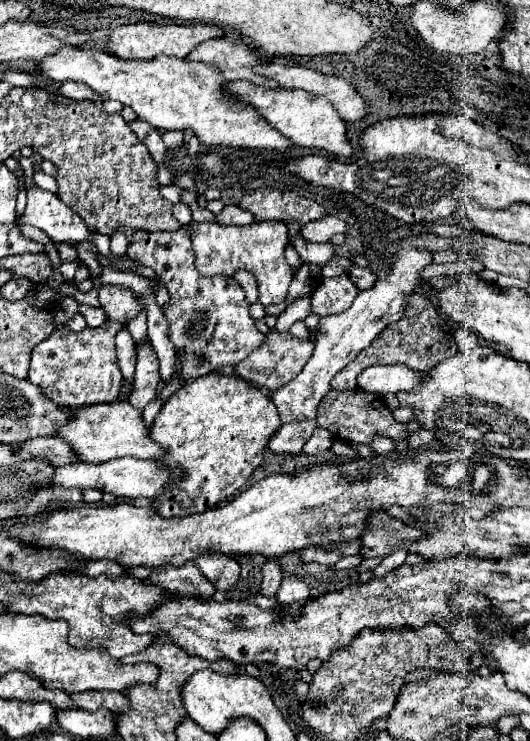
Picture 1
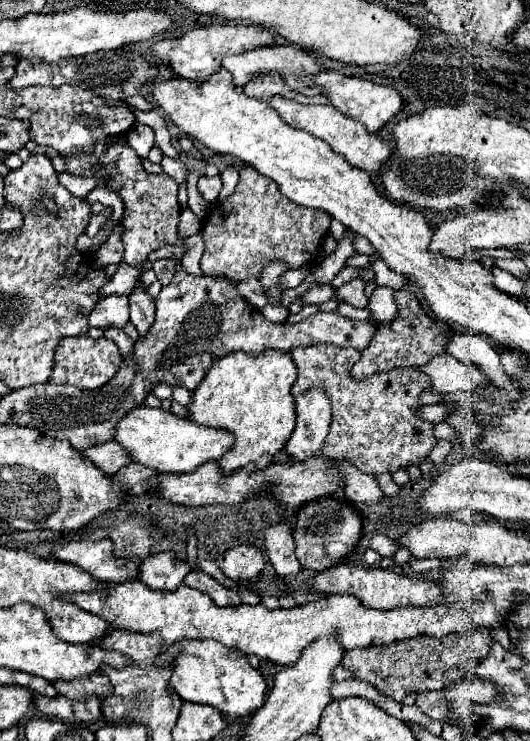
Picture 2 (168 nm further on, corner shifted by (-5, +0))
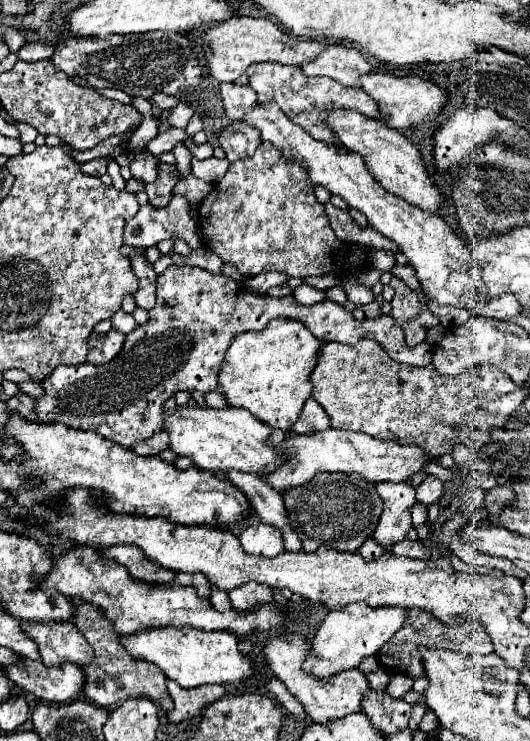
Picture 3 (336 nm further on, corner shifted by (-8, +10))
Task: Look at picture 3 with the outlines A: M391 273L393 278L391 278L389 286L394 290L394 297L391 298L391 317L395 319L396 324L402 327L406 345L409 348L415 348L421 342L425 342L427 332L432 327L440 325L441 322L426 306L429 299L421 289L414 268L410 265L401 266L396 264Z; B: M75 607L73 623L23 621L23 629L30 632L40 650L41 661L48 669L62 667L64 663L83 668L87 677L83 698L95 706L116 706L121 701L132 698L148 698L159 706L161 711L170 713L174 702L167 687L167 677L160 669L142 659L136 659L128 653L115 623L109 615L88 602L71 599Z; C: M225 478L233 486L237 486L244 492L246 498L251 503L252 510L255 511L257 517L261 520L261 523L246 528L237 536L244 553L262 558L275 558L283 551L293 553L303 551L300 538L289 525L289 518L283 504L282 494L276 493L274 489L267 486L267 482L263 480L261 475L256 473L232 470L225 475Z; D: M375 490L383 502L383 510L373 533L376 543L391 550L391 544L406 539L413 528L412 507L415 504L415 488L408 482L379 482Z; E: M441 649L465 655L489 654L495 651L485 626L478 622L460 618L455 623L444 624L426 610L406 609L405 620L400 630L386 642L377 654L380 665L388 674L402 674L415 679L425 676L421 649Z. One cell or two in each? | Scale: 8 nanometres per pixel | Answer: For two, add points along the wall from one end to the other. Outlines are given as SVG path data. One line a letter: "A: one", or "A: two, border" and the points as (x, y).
A: two, border (393, 276), (399, 277), (425, 304)
B: two, border (74, 623), (91, 647), (94, 656), (94, 661), (90, 665), (82, 667)
C: two, border (261, 523), (273, 525), (277, 528), (281, 533), (283, 550)
D: one
E: one

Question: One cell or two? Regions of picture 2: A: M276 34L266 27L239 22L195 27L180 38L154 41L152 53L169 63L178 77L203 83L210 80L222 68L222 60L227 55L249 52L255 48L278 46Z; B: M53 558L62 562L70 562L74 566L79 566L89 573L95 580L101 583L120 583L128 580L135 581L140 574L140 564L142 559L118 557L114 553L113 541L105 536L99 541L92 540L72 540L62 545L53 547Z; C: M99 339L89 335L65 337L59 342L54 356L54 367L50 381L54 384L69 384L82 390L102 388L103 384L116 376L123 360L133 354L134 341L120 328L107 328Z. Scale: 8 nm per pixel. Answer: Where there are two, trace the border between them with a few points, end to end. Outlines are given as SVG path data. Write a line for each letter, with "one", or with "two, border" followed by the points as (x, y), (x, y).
A: one
B: one
C: two, border (104, 337), (111, 339), (116, 344), (124, 358)

